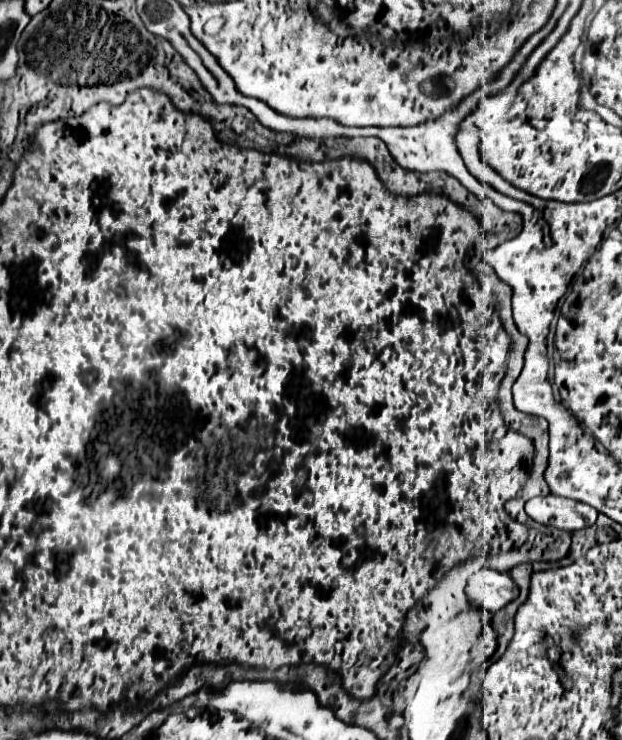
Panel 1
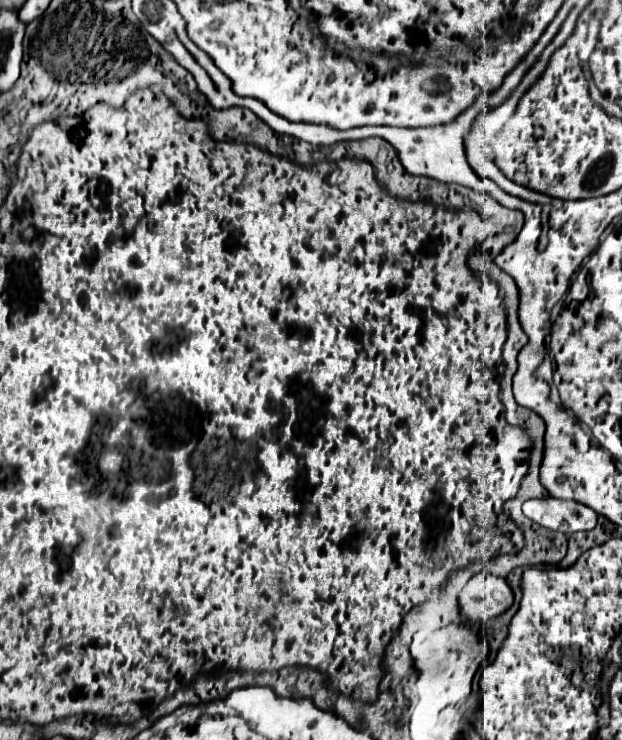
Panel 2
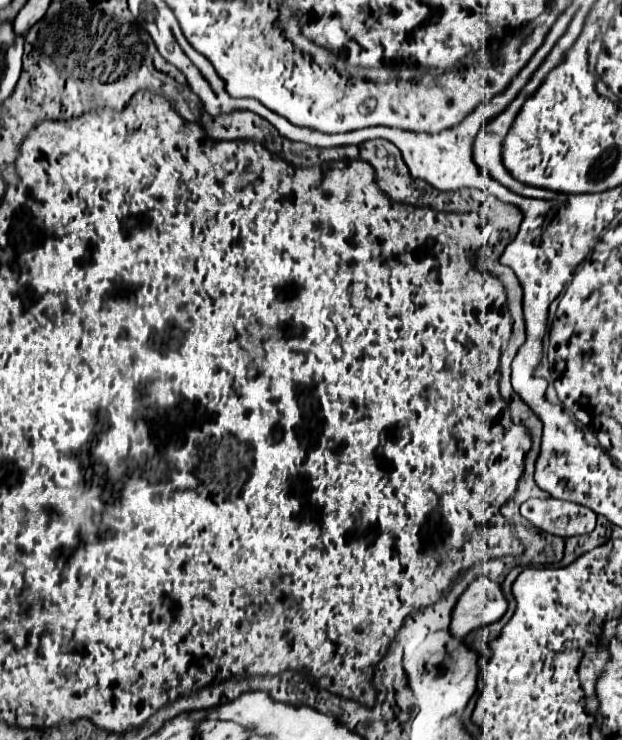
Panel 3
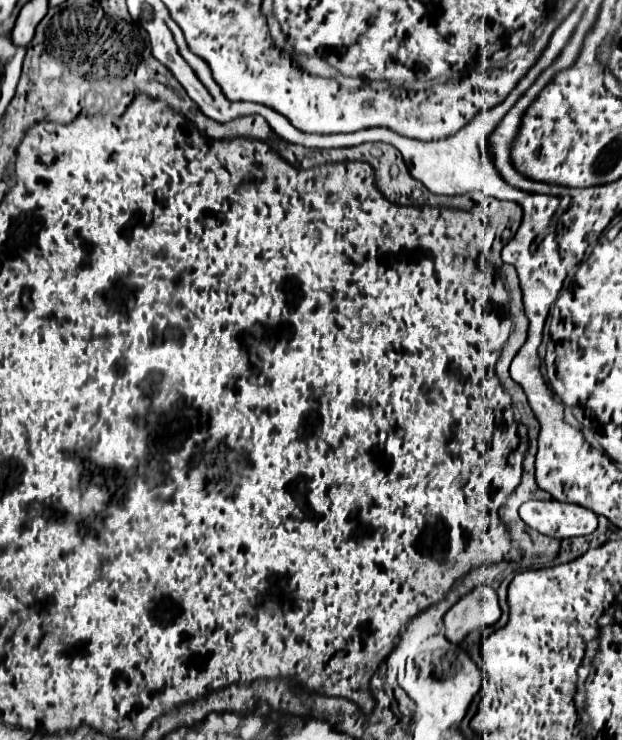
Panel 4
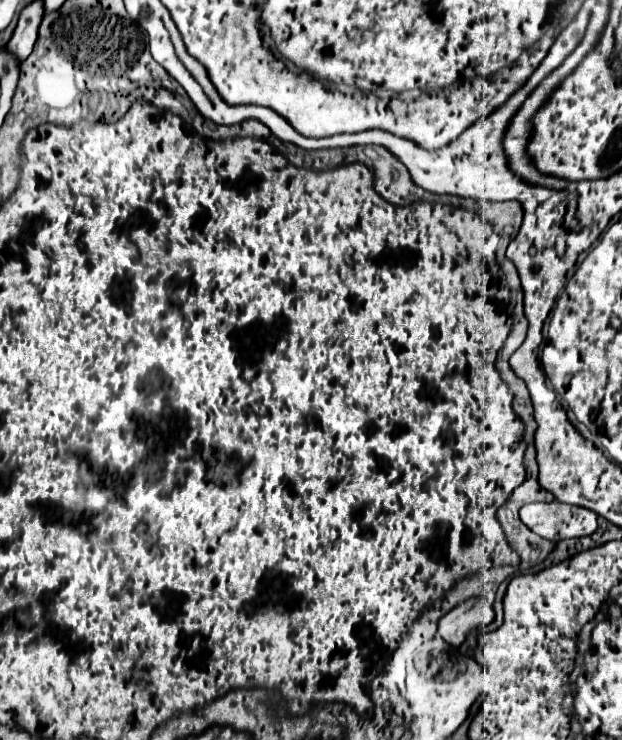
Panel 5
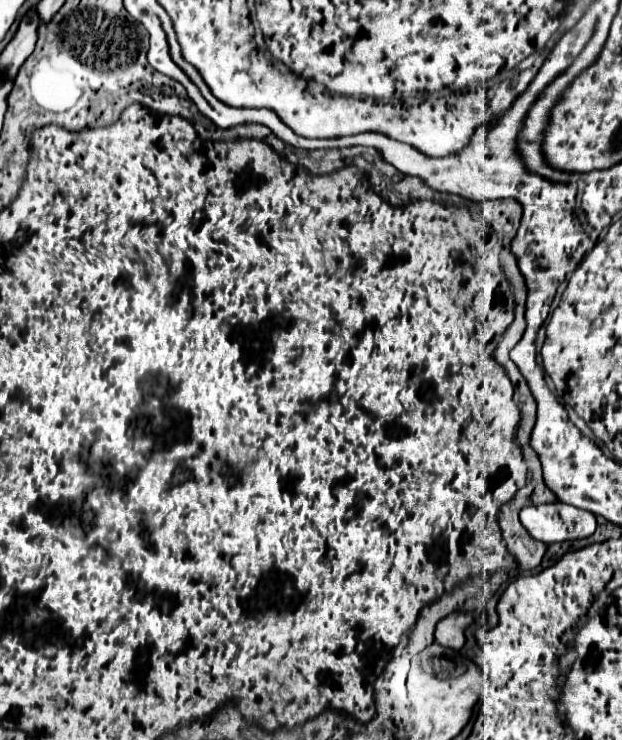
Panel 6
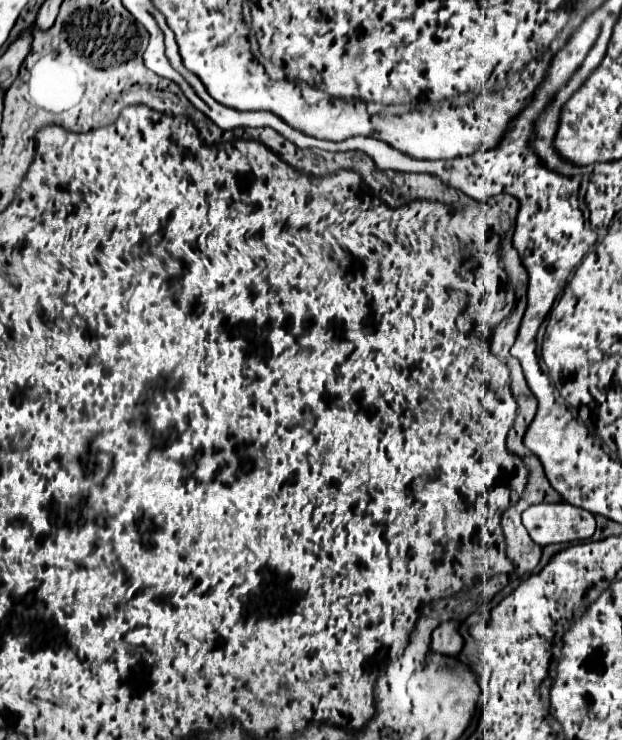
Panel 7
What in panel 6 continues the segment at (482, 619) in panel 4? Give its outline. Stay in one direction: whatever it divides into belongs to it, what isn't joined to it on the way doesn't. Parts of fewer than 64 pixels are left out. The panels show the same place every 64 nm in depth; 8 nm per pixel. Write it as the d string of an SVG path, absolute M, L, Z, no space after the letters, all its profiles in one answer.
M454 612L438 622L434 638L440 646L450 650L460 650L464 646L464 628L474 620L474 614Z

